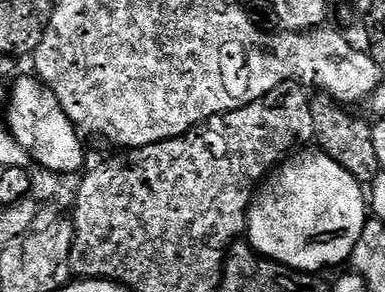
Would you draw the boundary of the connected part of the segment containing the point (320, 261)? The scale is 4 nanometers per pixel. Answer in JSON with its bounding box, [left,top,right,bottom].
[245,150,367,273]

